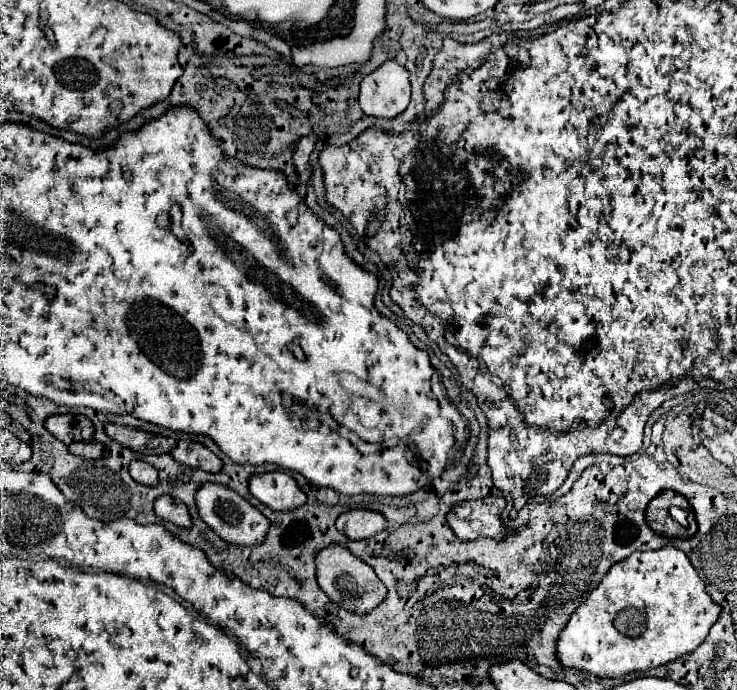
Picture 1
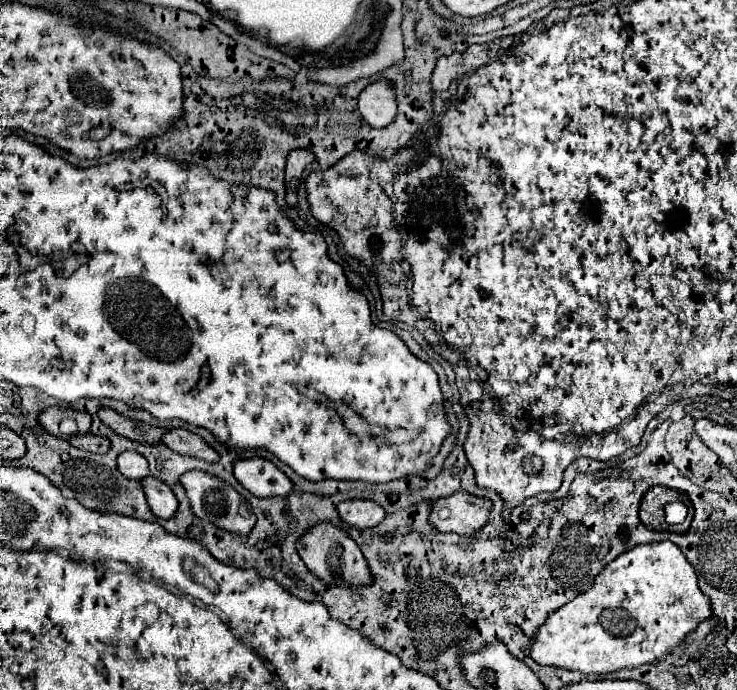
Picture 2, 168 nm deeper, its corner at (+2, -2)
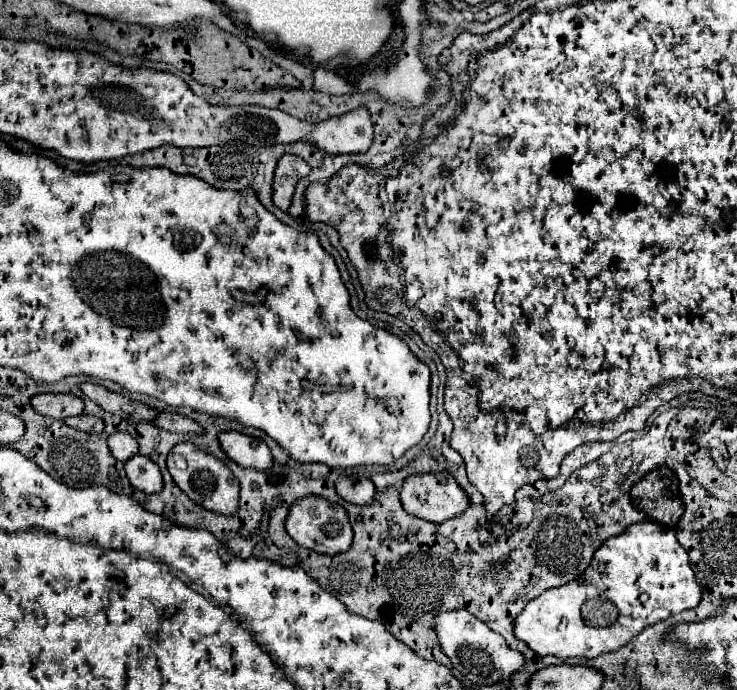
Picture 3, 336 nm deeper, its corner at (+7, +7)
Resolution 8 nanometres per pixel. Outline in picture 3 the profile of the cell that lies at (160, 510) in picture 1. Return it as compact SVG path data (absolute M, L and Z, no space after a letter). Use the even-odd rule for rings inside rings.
M136 455L126 461L126 475L128 475L132 487L136 487L148 495L158 493L162 489L162 475L160 475L158 465L144 455Z

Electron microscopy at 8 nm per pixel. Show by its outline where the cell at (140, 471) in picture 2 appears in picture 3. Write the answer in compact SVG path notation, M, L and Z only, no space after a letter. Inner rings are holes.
M114 433L108 437L108 447L118 461L128 461L138 453L138 443L128 433Z

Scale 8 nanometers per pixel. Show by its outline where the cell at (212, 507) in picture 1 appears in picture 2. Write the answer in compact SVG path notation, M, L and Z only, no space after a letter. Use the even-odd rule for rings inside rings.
M197 470L183 474L181 476L181 484L183 484L185 492L187 492L189 502L191 502L191 510L201 520L209 520L217 528L227 530L231 534L241 534L241 536L245 536L245 534L249 534L253 530L253 526L257 522L255 514L251 512L251 508L245 502L245 498L239 492L235 492L229 484L223 484L215 476L207 474L207 472L197 472Z

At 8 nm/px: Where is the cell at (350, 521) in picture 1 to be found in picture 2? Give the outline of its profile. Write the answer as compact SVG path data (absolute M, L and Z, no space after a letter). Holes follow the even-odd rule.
M347 500L337 506L341 520L353 528L373 528L385 518L385 510L369 500Z

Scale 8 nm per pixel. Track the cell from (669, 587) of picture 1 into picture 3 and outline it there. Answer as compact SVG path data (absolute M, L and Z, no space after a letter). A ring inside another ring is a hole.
M646 519L634 523L624 533L610 537L594 553L588 569L572 583L554 587L532 599L524 611L514 619L514 635L524 641L540 657L556 655L560 659L586 657L594 659L608 651L618 651L630 643L642 629L668 619L686 609L694 609L702 599L702 589L694 581L694 571L688 561L688 553L678 543L674 529L664 529L662 525Z

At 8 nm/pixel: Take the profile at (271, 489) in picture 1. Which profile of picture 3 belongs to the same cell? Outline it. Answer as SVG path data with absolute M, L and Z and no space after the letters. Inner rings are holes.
M224 431L218 435L218 439L220 447L228 453L228 457L242 467L264 471L272 465L270 449L262 439L254 439L240 431Z

